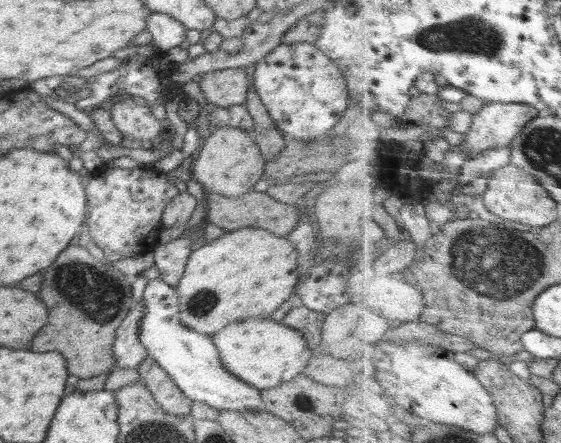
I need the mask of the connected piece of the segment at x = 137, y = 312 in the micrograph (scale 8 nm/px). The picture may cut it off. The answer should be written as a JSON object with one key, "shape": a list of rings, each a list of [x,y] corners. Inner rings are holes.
{"shape":[[[138,302],[132,306],[124,321],[115,333],[114,345],[112,352],[116,358],[115,365],[120,369],[137,368],[146,357],[148,350],[140,344],[139,327],[142,317],[144,317],[146,306],[144,302]]]}

